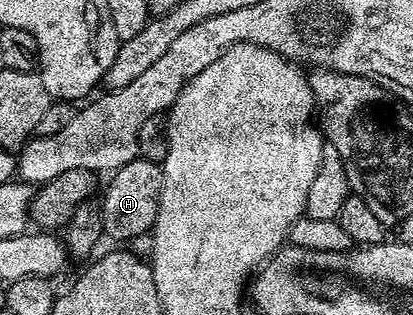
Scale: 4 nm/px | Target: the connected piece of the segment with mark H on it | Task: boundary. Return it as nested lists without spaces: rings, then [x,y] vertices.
[[[140,158],[110,173],[108,180],[111,181],[103,192],[103,200],[101,199],[104,237],[108,241],[135,240],[143,235],[146,237],[157,222],[157,210],[163,189],[162,167],[151,160]]]

